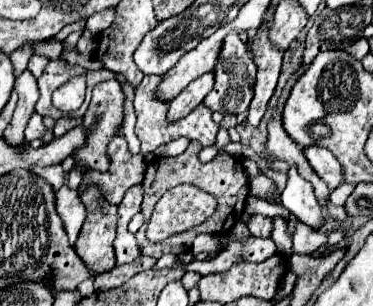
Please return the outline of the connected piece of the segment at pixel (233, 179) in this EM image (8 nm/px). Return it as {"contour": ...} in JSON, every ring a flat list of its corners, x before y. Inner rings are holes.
{"contour":[[191,142,189,148,183,154,173,156,173,158,155,158,155,160,151,160,147,164,145,180,143,180,143,204,141,204,141,212,145,214,145,218,151,218,151,212,153,212,157,200,167,190,171,190,173,186,187,182,187,184,193,184,193,186,197,186,197,188,201,188,201,190,205,190,205,192,209,192,209,194,213,194,213,196,219,198,219,206,217,206,215,214,207,222,203,222,201,226,191,228,191,230,181,232,181,234,175,234,175,236,167,238,165,242,159,242,159,244,151,244,145,238,145,226,143,226,137,232,137,242,139,242,141,250,149,250,149,246,153,246,151,250,159,250,161,256,169,254,169,252,171,254,181,254,181,252,187,252,191,248,191,244,193,244,193,240,195,240,197,234,207,232,207,234,219,234,219,236,223,236,223,234,227,234,231,230,231,226,235,222,241,220,241,214,243,214,243,208,245,208,245,200,249,196,249,178,245,176,241,160,235,158,235,156,231,156,231,154,227,154,227,152,219,152,209,164,203,164,199,160,199,150,201,150,201,144,199,142]]}

